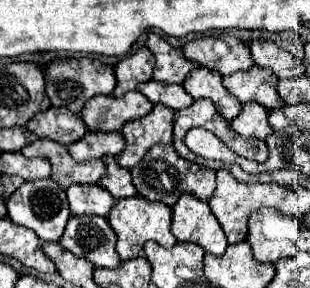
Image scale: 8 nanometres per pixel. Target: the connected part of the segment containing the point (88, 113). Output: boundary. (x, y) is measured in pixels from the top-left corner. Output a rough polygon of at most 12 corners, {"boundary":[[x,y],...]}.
{"boundary":[[140,91],[96,95],[80,117],[90,131],[120,131],[152,107]]}

